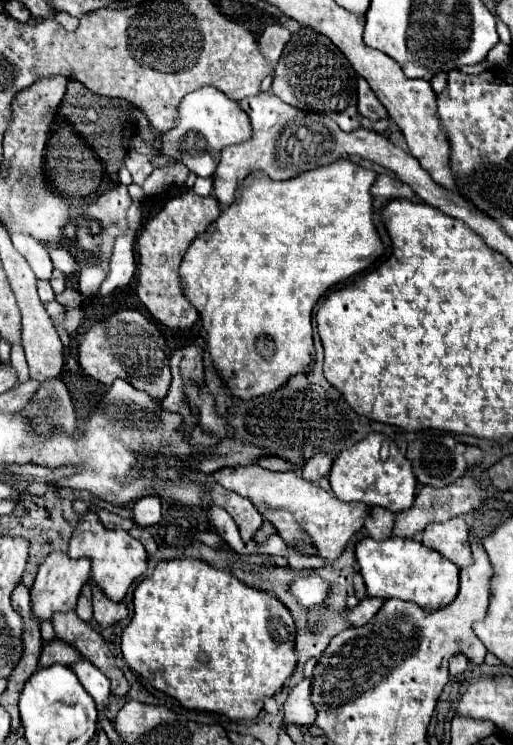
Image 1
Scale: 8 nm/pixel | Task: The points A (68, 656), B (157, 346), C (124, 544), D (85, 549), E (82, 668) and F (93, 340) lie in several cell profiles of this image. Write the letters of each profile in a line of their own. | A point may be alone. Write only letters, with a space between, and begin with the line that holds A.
A
B F
C D
E

